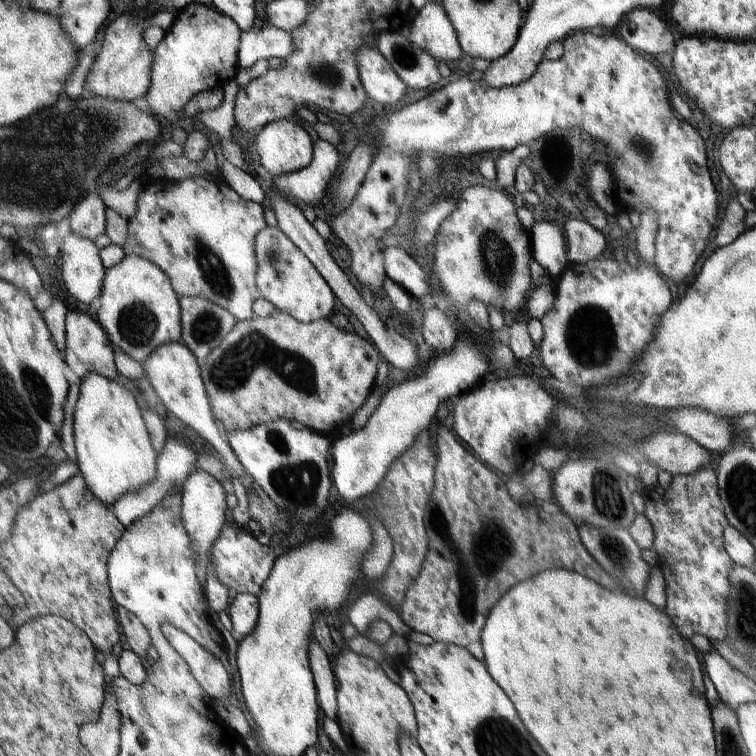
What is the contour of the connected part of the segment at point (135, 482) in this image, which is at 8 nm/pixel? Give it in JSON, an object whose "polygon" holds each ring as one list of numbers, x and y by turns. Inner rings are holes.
{"polygon":[[96,373,87,374,79,388,79,397,75,404,74,436,79,474,87,490,108,509,122,495,141,489,157,478,157,452,153,449,141,408,134,395,117,382]]}

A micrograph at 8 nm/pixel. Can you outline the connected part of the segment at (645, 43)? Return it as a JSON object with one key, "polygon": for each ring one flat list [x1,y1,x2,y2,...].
{"polygon":[[635,8,627,12,618,26,618,34,624,42,640,52,646,52,646,55,673,54,675,50,672,32,648,9]]}

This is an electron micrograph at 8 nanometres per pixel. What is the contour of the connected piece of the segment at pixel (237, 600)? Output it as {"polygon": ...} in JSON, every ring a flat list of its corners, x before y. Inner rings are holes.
{"polygon":[[238,593,226,610,232,621,231,634,241,640,248,636,256,626,259,617,259,602,257,596,248,593]]}

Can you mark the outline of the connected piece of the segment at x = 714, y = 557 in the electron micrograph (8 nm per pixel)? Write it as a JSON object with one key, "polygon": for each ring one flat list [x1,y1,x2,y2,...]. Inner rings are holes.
{"polygon":[[710,464,691,475,673,475,667,488,661,486,652,488,652,492,648,492,648,498,645,500,643,515,653,526,655,533,653,547,659,558,662,558,664,564,662,569,666,568,668,572,665,580,664,611,675,624,678,634,689,641,694,634,700,634,710,642,724,641,727,638,727,597,731,591,729,576,735,564,724,548,723,530,727,518,719,495,716,473],[666,540,672,546,672,550,666,550]]}

